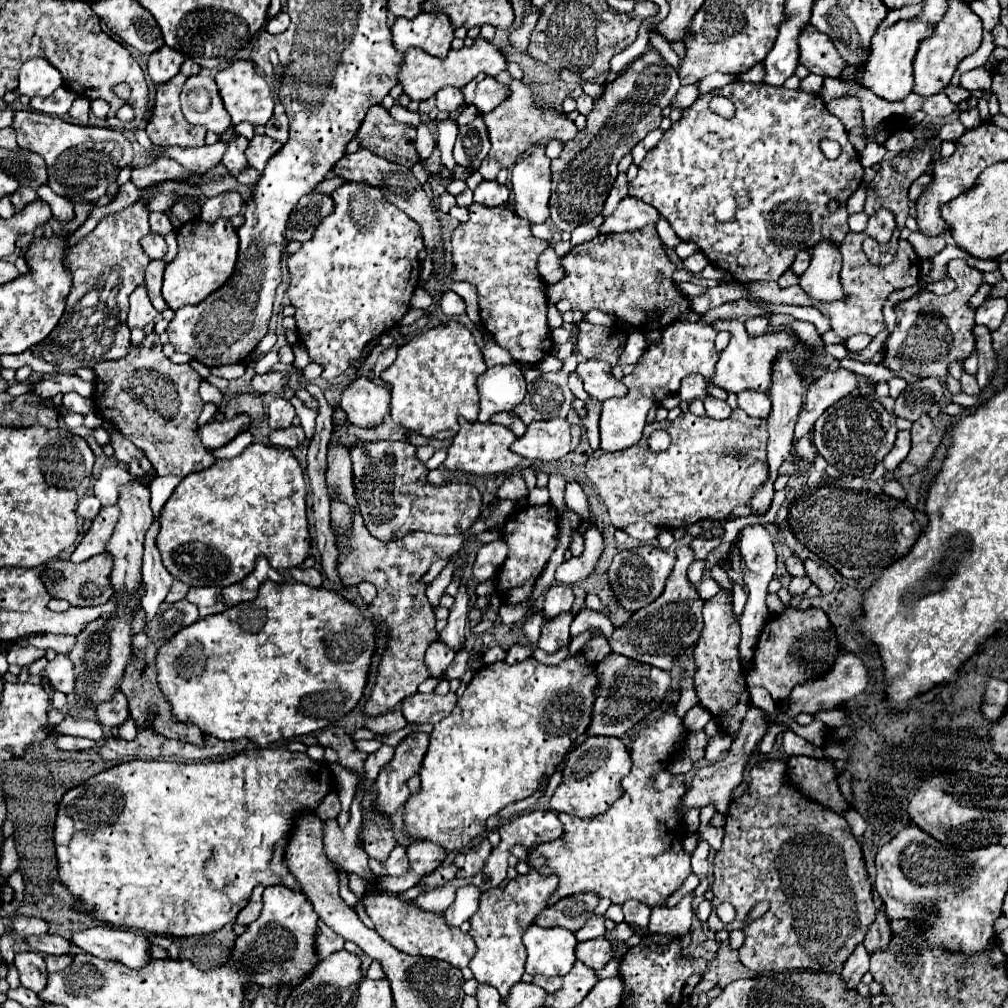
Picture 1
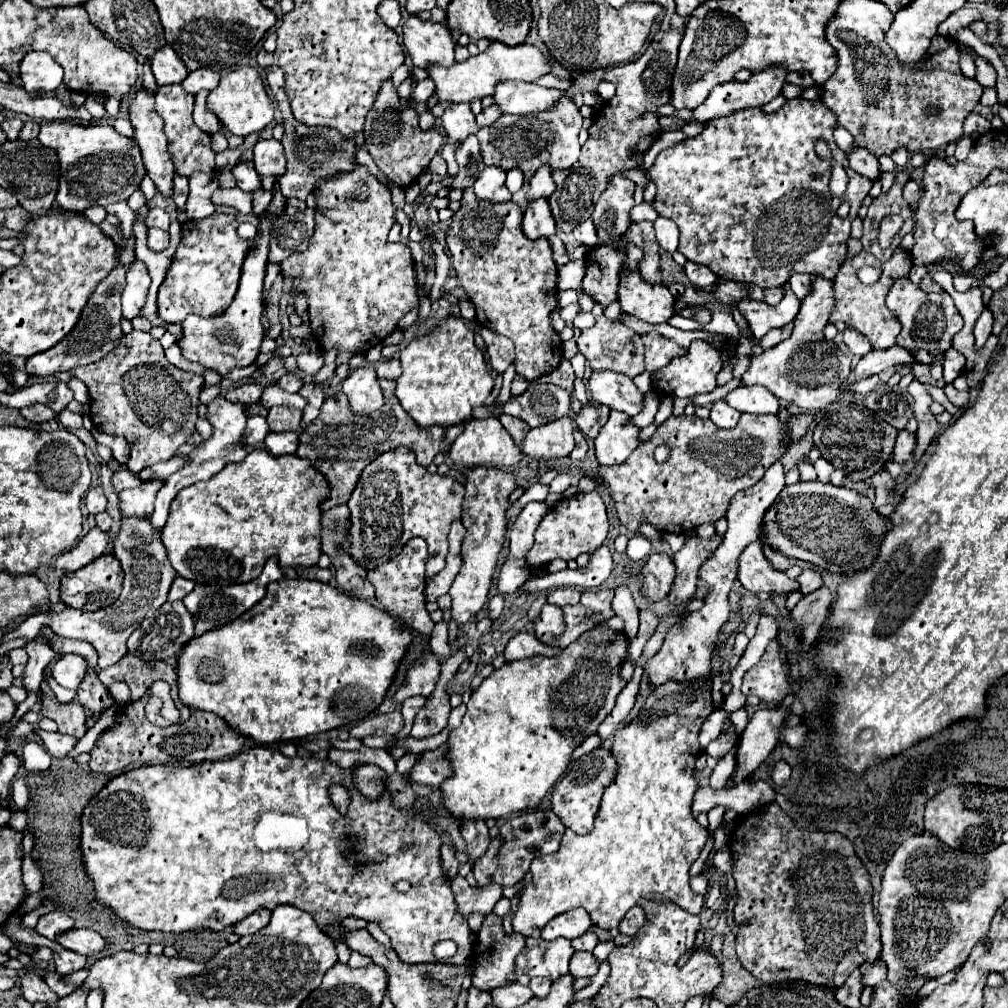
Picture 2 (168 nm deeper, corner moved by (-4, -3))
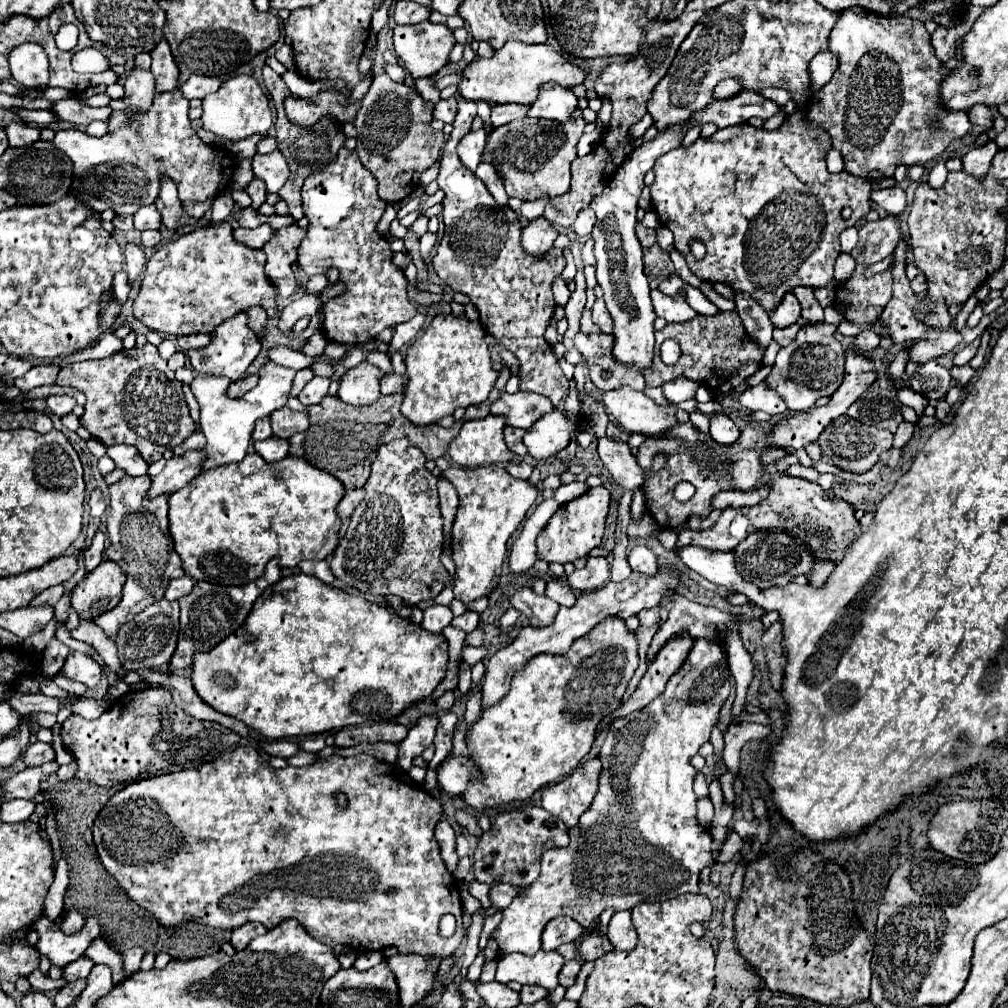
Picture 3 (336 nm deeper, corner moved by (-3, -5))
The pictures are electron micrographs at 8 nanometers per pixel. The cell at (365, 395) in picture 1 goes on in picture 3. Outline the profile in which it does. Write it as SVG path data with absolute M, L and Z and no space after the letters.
M361 362L355 368L349 368L341 380L337 396L351 406L367 406L379 400L379 380L383 372L367 362Z

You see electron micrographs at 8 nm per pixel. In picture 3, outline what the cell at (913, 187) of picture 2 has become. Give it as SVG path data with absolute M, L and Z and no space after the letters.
M899 186L871 192L871 200L877 202L881 208L885 208L889 214L901 214L907 206L907 194Z

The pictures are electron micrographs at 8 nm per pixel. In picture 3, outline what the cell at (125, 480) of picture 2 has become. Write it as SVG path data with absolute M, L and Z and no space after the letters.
M123 476L119 482L109 486L111 512L107 518L107 536L109 536L111 546L105 550L105 554L109 560L115 560L121 564L121 570L125 572L127 582L123 586L121 602L113 610L97 616L93 622L111 640L115 640L123 624L129 624L139 612L143 612L147 606L163 598L171 578L183 576L181 558L173 550L173 542L167 528L167 510L169 510L167 498L169 496L161 494L155 500L149 500L145 496L149 486L151 486L149 476L139 476L139 478Z

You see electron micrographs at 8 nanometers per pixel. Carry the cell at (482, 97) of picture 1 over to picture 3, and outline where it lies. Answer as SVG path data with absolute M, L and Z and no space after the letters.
M543 84L535 104L529 104L527 116L531 118L549 118L549 120L569 120L577 108L577 96L559 84Z

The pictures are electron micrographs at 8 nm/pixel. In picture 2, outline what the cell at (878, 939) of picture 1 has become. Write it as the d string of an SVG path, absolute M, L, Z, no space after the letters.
M880 962L862 966L860 974L862 974L860 982L862 982L864 988L876 988L886 978L886 970L884 970L884 966L880 966Z

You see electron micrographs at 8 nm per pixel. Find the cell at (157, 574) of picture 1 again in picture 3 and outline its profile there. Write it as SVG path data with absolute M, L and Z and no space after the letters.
M267 362L259 370L259 384L239 400L231 400L227 396L227 380L225 378L209 378L207 376L207 378L197 378L193 382L191 390L193 390L193 394L201 406L199 426L207 438L207 444L203 446L203 452L207 458L201 464L201 474L211 470L211 468L223 466L223 464L241 462L245 458L247 446L251 442L251 432L253 432L255 420L269 416L273 410L279 410L287 404L293 376L295 376L295 370Z

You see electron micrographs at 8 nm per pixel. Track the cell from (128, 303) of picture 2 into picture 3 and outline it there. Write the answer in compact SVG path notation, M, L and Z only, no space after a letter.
M127 244L125 246L125 258L127 258L127 276L129 276L129 286L133 286L139 278L139 274L147 266L147 256L141 246L137 244Z

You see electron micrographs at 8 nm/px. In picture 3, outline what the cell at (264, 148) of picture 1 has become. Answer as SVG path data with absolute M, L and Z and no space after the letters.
M275 150L271 154L253 156L253 174L265 182L267 192L279 192L289 178L289 168L283 154Z

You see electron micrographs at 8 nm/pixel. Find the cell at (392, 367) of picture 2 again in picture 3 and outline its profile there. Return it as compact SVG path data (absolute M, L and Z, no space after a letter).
M389 372L381 380L381 392L383 394L395 394L403 390L403 376L397 372Z

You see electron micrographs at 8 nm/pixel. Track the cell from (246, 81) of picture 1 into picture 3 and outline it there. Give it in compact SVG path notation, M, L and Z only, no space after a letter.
M239 74L221 84L217 92L203 100L203 128L211 130L221 140L243 140L259 132L267 132L273 126L273 112L269 108L269 100L261 90L259 82L253 76Z

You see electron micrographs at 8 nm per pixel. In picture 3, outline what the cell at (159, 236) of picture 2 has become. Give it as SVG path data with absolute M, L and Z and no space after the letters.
M145 230L141 234L141 240L143 240L145 248L155 248L161 244L161 232L159 230Z

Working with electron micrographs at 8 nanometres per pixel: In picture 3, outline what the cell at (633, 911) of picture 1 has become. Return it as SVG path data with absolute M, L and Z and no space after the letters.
M615 912L611 922L609 922L609 932L607 932L611 944L617 950L633 950L637 944L637 932L631 920L631 912Z

